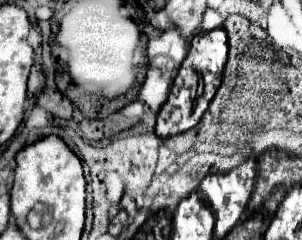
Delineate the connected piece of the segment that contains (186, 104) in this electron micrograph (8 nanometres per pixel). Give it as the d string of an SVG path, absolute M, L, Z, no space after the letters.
M215 28L209 32L199 32L193 40L191 40L191 48L187 58L181 64L181 70L173 82L173 86L177 86L179 82L179 126L181 128L195 128L203 116L203 112L207 110L209 102L213 100L217 88L221 86L221 76L223 76L223 68L227 62L227 32L223 28Z

